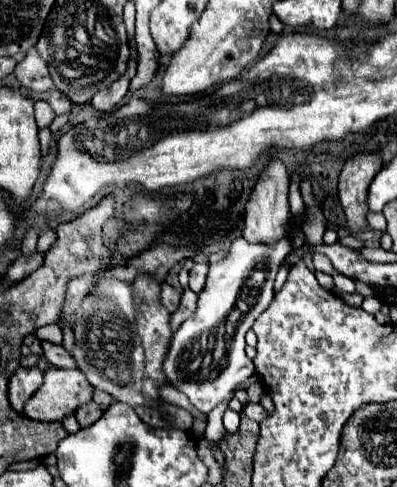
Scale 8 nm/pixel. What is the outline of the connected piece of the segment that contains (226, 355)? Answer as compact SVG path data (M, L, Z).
M289 217L285 235L277 243L249 243L237 237L225 259L209 265L209 275L203 291L199 293L199 305L191 319L187 319L171 339L169 353L165 357L165 375L173 387L183 391L199 411L211 411L231 391L255 373L253 361L245 355L245 333L253 327L255 319L267 309L273 299L275 275L293 249L293 225L303 225L303 217Z

